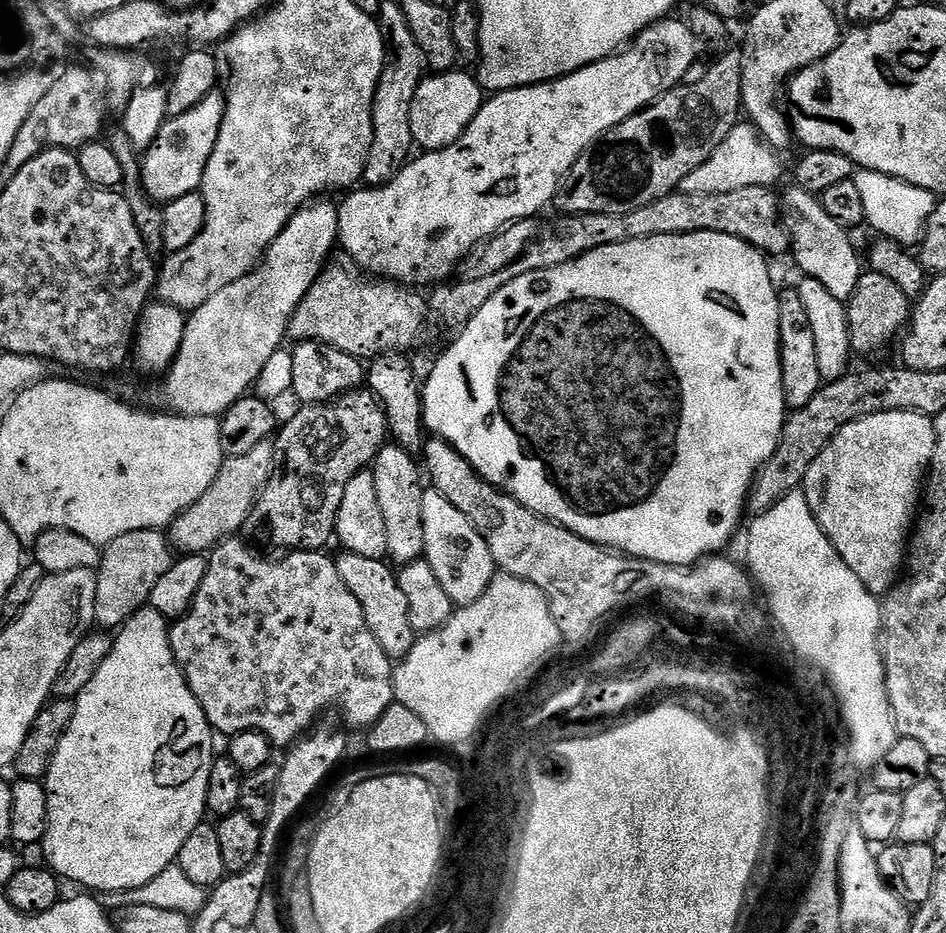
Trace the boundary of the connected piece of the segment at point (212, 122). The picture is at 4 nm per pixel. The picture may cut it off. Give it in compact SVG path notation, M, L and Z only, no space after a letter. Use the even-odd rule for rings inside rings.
M214 91L186 110L186 114L165 120L162 130L158 130L158 138L154 138L142 156L142 182L145 192L153 200L167 202L199 189L206 174L206 164L210 162L210 154L214 154L214 142L218 142L218 130L222 130L227 105L227 99L219 91Z

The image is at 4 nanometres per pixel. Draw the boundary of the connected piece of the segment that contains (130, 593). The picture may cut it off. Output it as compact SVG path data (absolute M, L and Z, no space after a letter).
M161 529L134 530L130 534L122 534L122 538L114 538L114 542L103 549L100 567L95 569L95 627L100 630L120 629L138 609L148 604L158 578L170 570L173 559L174 549Z

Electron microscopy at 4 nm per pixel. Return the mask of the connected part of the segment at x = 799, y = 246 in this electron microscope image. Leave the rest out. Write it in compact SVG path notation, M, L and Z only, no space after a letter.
M789 187L788 193L782 196L782 215L784 225L794 230L790 236L790 252L796 255L796 264L804 271L809 280L822 282L834 298L845 302L851 300L854 290L858 290L858 282L862 275L862 256L856 253L852 245L849 229L843 228L820 205L819 199L813 193L801 188Z

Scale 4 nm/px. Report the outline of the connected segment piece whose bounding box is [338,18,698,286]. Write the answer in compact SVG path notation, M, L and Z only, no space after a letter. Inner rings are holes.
M665 18L657 20L651 24L645 32L640 33L635 40L631 41L623 50L614 56L607 56L582 70L572 72L569 76L563 76L557 80L547 80L545 84L532 84L529 88L511 88L508 92L498 92L489 95L484 104L478 110L474 122L450 146L446 146L437 152L424 152L417 155L411 162L405 164L400 173L395 176L388 184L379 186L364 186L359 190L353 191L349 200L339 201L340 217L338 226L340 234L338 244L343 251L352 256L355 264L359 264L365 273L371 274L376 278L387 278L395 280L401 286L420 286L416 284L428 284L427 286L436 286L441 282L447 281L451 272L455 273L459 269L463 259L476 247L477 244L483 244L495 234L501 232L508 224L513 224L515 220L533 219L544 207L551 205L556 198L556 192L560 189L560 182L574 166L574 162L584 152L589 151L614 126L618 126L626 118L630 118L636 112L642 111L648 105L659 100L664 93L669 92L671 88L685 83L688 71L692 68L692 63L696 60L698 45L694 34L688 28L683 19L672 20Z

